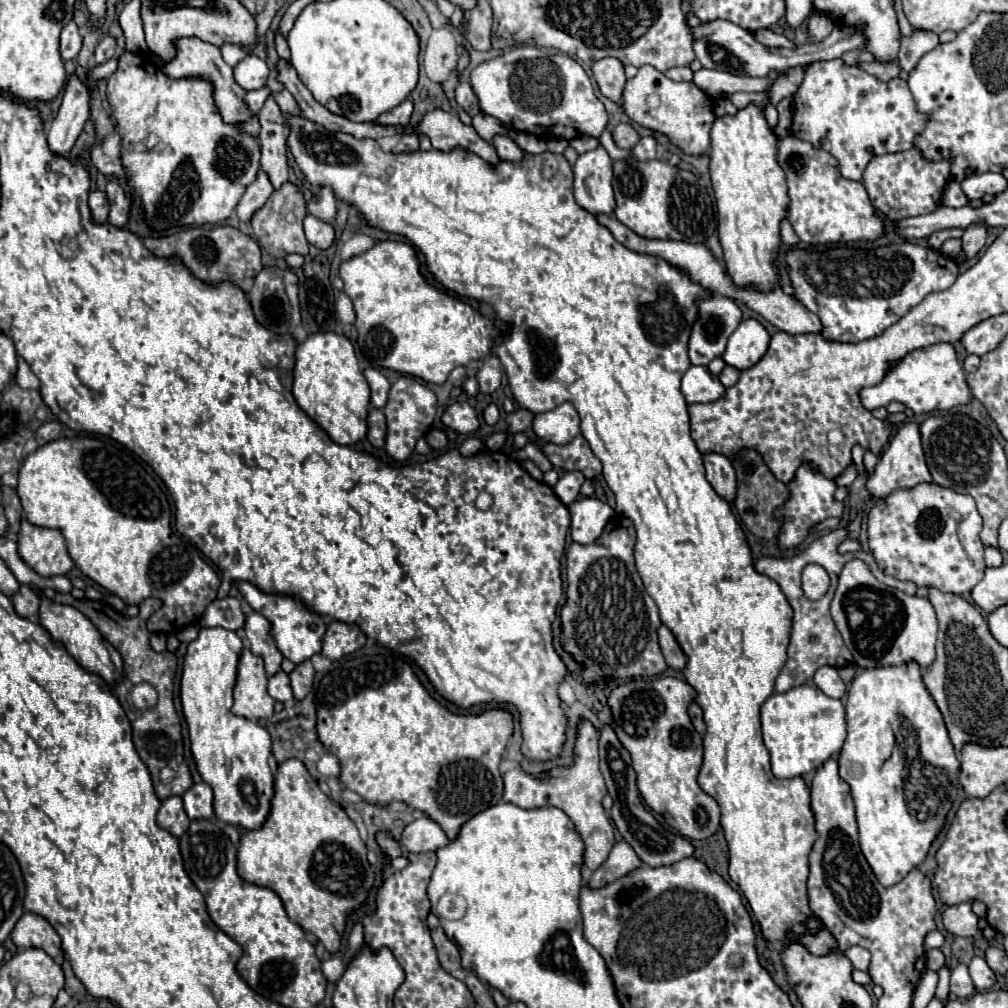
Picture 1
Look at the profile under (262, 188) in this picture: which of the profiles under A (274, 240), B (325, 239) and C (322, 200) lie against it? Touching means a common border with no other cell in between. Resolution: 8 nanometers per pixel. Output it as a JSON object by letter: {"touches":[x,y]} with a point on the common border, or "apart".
{"A":{"touches":[261,206]},"B":"apart","C":"apart"}

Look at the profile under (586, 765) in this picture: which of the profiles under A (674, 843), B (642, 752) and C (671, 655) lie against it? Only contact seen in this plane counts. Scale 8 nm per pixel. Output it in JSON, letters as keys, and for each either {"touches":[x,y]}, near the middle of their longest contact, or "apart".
{"A":{"touches":[599,763]},"B":"apart","C":"apart"}

